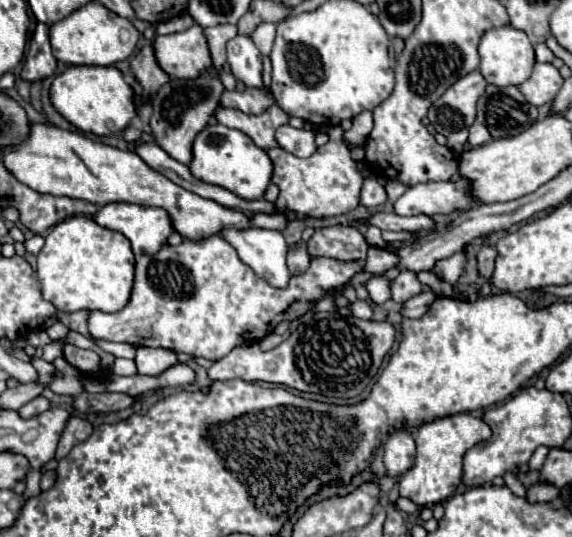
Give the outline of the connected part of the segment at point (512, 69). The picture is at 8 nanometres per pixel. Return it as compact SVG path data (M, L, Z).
M506 24L506 26L500 26L500 28L490 28L484 32L484 36L480 38L480 58L482 58L482 64L480 64L480 72L482 76L486 78L488 84L498 84L500 88L504 86L518 86L522 84L524 80L530 78L530 72L536 64L534 60L534 48L526 36L526 32Z

